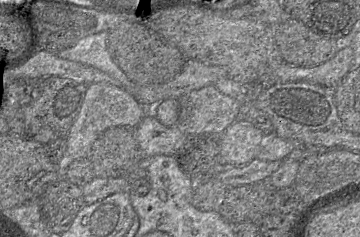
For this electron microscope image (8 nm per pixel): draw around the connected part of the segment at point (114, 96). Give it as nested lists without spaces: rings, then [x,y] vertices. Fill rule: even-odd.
[[[108,83],[88,84],[80,111],[66,136],[66,149],[59,160],[59,171],[64,172],[77,159],[88,158],[92,144],[107,129],[136,127],[145,115],[146,108],[124,88]]]

